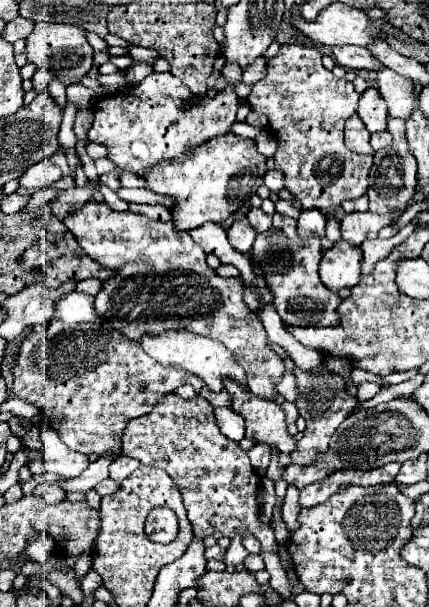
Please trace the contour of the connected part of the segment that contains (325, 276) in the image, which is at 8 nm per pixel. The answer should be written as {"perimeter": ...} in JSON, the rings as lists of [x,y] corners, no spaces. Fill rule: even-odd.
{"perimeter":[[[338,241],[334,247],[322,253],[318,273],[322,283],[332,291],[338,291],[342,287],[352,289],[360,281],[360,265],[362,265],[360,247],[352,247],[346,241]]]}

